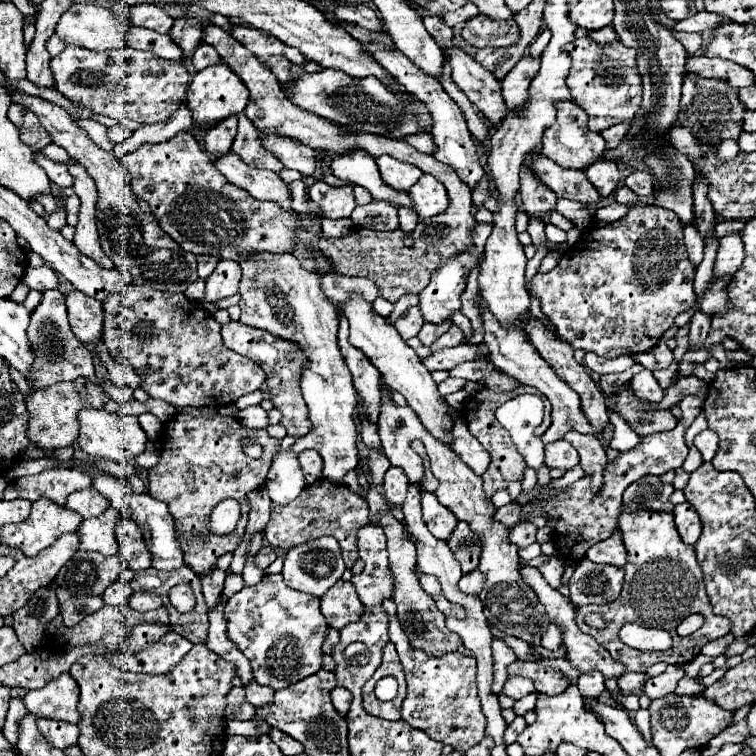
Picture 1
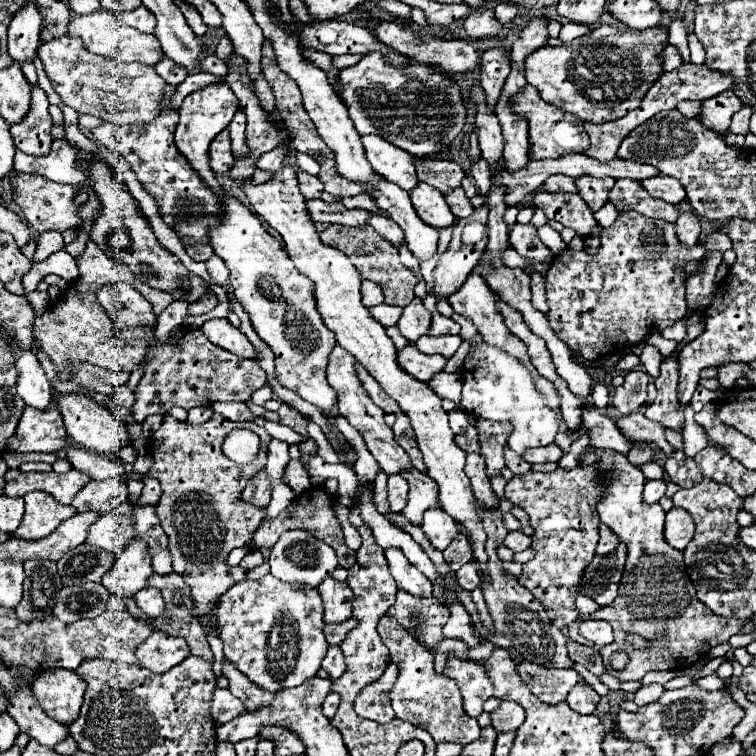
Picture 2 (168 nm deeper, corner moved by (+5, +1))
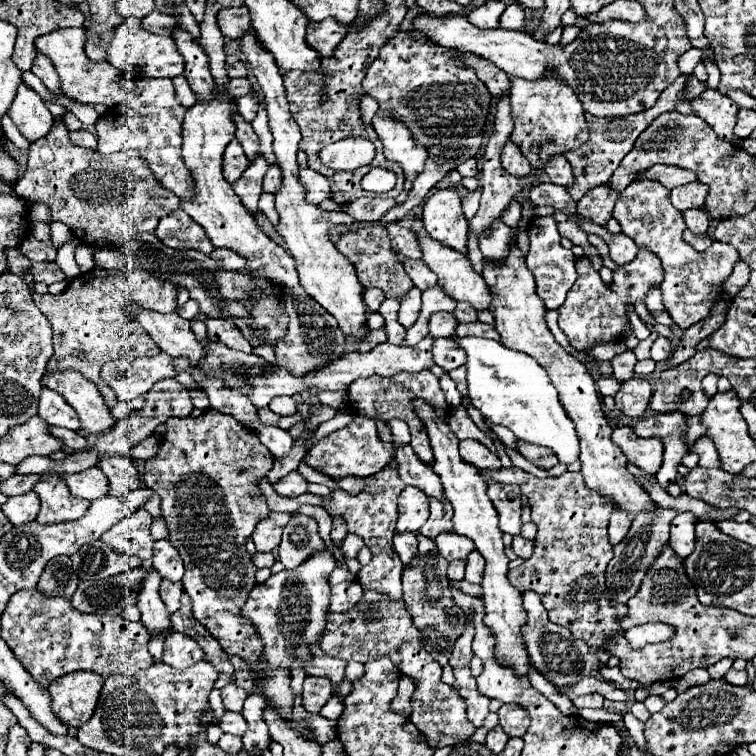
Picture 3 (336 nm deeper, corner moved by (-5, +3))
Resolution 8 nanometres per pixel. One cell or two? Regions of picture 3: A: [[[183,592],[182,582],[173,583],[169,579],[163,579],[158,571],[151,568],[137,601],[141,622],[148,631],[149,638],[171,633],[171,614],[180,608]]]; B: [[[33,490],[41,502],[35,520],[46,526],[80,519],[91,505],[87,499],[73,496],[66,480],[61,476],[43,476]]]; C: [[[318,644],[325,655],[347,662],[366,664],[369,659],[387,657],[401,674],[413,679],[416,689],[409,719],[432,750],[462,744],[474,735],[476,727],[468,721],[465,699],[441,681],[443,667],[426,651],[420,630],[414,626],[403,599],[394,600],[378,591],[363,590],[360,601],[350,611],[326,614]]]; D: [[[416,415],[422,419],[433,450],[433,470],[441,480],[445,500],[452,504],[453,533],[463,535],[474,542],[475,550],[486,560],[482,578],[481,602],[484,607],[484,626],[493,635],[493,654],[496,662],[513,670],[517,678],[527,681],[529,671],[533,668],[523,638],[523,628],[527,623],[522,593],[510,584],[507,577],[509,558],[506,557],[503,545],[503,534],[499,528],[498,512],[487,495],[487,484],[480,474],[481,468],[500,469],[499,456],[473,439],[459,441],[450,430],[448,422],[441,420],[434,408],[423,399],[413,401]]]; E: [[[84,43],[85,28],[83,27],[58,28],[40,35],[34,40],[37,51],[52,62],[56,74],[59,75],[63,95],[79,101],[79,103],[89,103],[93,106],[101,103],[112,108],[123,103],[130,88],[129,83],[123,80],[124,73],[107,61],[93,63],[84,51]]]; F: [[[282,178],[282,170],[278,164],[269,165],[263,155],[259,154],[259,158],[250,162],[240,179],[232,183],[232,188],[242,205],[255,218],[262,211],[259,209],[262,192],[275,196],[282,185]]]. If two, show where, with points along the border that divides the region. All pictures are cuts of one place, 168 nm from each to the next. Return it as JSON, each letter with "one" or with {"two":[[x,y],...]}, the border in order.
{"A":{"two":[[162,578],[158,593],[170,614]]},"B":"one","C":"one","D":{"two":[[459,441],[457,443],[459,456],[479,469]]},"E":"one","F":{"two":[[269,165],[262,179],[263,191]]}}

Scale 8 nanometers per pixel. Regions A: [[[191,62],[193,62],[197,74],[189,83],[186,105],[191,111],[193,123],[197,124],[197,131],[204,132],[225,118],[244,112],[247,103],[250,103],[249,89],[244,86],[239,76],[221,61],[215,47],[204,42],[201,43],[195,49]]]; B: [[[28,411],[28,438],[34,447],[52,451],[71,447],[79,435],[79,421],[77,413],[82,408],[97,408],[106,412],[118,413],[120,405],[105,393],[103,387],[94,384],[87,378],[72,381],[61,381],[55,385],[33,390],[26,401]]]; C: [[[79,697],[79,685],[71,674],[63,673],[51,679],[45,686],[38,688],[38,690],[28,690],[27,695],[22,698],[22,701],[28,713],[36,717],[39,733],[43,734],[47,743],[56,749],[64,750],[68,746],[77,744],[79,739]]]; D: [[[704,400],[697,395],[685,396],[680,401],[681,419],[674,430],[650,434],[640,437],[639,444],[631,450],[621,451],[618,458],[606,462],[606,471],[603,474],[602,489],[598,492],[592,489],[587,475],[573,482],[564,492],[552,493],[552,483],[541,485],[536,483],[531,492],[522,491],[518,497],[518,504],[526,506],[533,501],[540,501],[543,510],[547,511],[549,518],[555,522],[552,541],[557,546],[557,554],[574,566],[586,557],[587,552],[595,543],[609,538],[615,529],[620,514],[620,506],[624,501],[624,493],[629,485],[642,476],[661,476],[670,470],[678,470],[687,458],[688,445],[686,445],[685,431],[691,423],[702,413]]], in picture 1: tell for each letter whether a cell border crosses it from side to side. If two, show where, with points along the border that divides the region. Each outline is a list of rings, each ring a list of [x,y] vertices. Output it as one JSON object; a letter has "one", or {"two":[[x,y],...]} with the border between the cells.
{"A":{"two":[[221,61],[209,65],[197,71]]},"B":"one","C":{"two":[[36,718],[39,716],[58,719],[77,725]]},"D":"one"}

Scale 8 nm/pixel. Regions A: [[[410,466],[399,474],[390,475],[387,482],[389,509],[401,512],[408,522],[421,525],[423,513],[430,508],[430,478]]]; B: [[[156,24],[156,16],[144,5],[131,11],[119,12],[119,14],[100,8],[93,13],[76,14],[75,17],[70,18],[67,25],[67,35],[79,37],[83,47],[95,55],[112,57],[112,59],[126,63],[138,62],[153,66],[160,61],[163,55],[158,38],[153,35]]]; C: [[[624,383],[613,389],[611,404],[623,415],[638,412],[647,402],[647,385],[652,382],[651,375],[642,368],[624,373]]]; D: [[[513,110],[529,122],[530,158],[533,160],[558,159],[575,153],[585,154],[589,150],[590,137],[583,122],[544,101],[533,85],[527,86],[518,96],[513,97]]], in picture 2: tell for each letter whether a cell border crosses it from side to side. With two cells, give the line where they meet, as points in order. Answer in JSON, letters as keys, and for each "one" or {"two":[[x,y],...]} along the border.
{"A":{"two":[[398,474],[408,485],[406,501],[403,509],[400,511]]},"B":{"two":[[119,14],[118,17],[124,23],[152,34]]},"C":"one","D":"one"}

